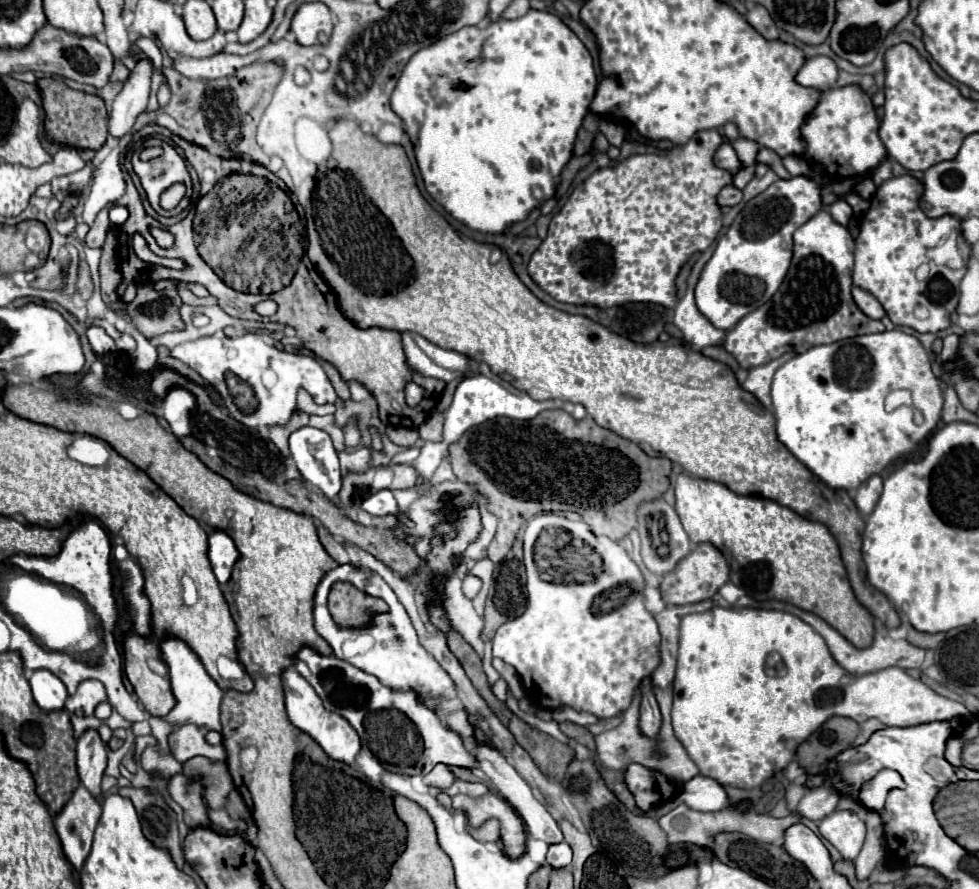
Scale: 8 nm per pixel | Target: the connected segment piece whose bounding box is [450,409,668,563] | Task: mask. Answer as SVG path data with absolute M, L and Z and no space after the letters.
M552 409L552 411L542 411L538 417L530 419L530 421L518 421L518 419L508 419L508 417L496 417L492 421L484 421L482 425L476 425L472 429L468 429L456 443L450 445L450 463L452 463L452 469L456 473L456 477L460 481L470 481L470 483L476 483L480 487L482 493L488 495L490 499L490 511L494 511L498 515L498 531L496 531L496 537L494 541L490 543L490 549L488 549L488 559L494 561L494 563L500 563L502 557L512 549L512 543L516 539L516 533L520 531L520 527L526 523L526 519L534 517L536 513L542 513L542 511L576 511L584 517L584 521L592 527L592 531L596 533L602 533L602 535L608 535L610 539L618 541L622 539L624 535L630 533L630 529L636 527L636 507L644 501L650 501L650 499L658 499L666 493L668 489L668 471L650 471L650 461L646 461L646 453L634 445L632 441L626 441L622 437L618 437L616 433L608 431L608 429L602 429L592 417L584 417L582 421L574 421L572 415L568 415L566 411L562 409Z

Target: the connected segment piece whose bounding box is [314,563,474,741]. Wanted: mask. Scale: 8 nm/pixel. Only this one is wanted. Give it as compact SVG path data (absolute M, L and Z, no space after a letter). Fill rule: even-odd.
M354 563L338 565L336 569L328 571L322 577L322 581L318 583L318 589L316 589L314 627L328 641L328 645L332 647L332 651L334 651L334 655L338 659L348 661L354 667L378 677L386 687L392 687L392 689L420 687L422 701L430 709L436 709L440 705L446 711L446 719L448 719L450 729L454 729L462 739L474 741L474 727L468 723L468 713L466 713L462 701L458 699L458 695L454 691L454 683L450 681L448 673L438 665L438 661L420 645L416 629L414 629L404 605L398 601L394 591L388 587L388 583L378 573L374 573L374 571L366 569L366 567L354 565ZM336 581L348 581L348 583L356 585L358 589L362 589L368 595L382 597L388 603L388 611L386 613L376 613L368 627L360 627L360 629L356 629L356 627L340 627L332 619L332 615L328 613L328 607L326 607L328 589Z

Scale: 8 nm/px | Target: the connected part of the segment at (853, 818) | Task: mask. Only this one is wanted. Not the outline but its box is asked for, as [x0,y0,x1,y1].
[818,811,866,861]

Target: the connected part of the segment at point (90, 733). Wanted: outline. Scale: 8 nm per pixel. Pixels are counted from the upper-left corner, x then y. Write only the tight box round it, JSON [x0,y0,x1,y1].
[78,729,106,803]

